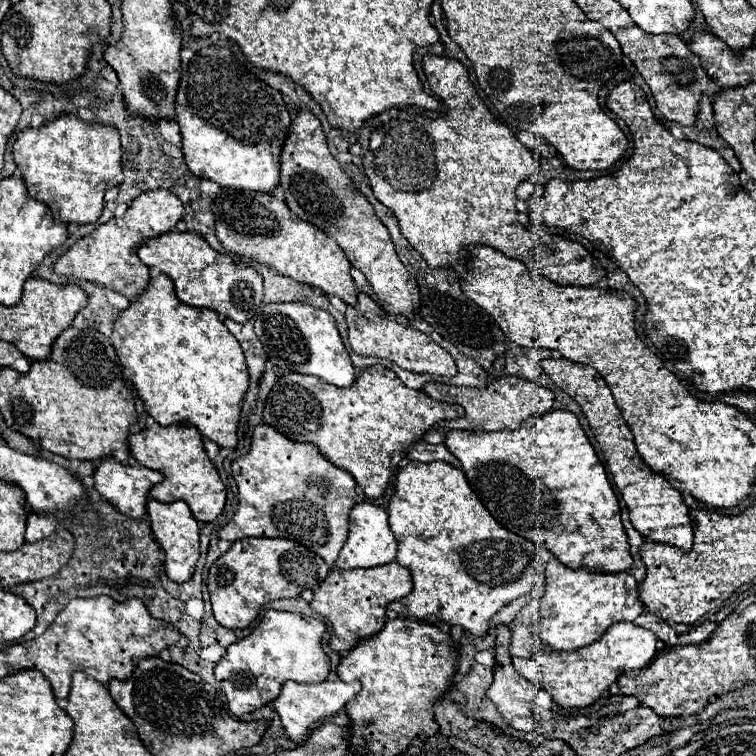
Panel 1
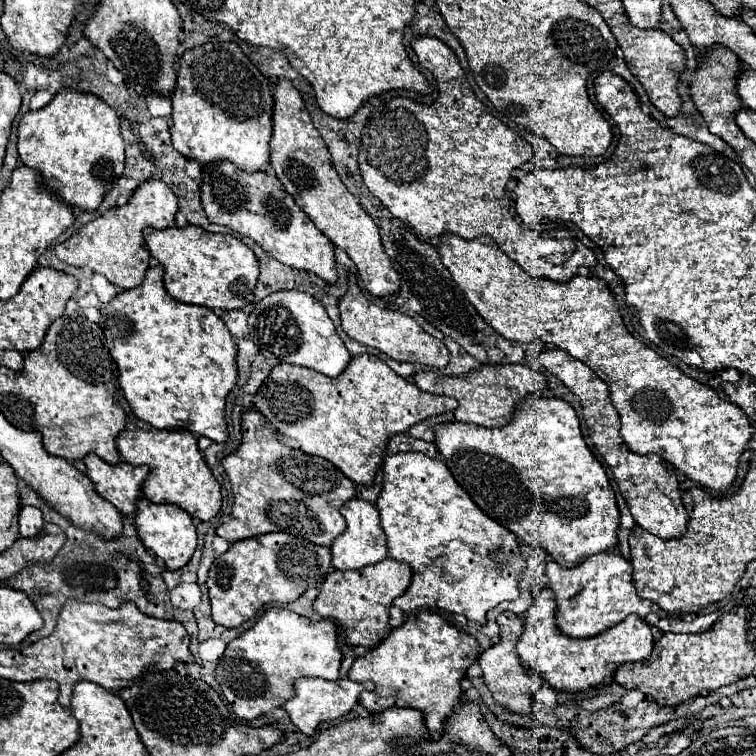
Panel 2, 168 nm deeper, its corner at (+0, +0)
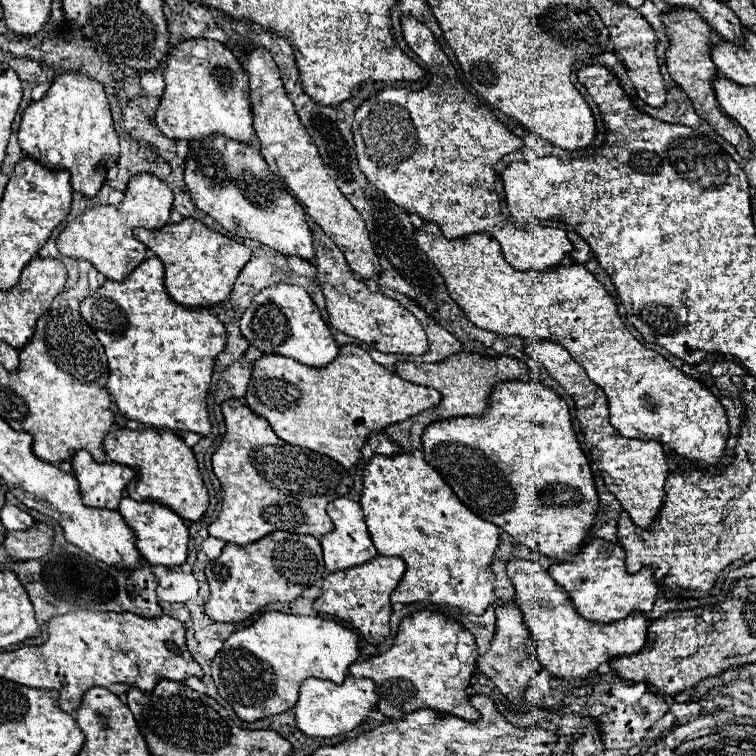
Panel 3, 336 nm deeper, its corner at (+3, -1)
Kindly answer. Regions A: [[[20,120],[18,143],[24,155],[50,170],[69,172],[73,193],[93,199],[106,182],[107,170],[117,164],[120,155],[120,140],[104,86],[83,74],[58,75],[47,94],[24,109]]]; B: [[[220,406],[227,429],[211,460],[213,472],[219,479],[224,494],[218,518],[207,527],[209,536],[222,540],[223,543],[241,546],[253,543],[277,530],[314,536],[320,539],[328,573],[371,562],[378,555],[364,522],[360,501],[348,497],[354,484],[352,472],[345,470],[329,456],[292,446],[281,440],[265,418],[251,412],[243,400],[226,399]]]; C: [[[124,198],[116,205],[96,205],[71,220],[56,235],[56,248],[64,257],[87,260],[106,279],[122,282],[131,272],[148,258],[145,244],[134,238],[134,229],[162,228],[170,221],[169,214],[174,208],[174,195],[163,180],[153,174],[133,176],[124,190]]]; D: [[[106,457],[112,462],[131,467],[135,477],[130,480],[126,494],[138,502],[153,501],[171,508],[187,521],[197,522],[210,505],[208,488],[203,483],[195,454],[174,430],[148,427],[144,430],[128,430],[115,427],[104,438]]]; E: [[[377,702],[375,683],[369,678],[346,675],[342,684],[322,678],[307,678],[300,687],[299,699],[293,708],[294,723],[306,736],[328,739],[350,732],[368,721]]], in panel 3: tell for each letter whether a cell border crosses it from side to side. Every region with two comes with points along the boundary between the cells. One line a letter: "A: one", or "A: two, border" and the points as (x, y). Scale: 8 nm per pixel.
A: one
B: two, border (347, 496), (335, 497), (326, 506), (326, 513), (332, 521), (333, 528), (319, 538)
C: one
D: one
E: one

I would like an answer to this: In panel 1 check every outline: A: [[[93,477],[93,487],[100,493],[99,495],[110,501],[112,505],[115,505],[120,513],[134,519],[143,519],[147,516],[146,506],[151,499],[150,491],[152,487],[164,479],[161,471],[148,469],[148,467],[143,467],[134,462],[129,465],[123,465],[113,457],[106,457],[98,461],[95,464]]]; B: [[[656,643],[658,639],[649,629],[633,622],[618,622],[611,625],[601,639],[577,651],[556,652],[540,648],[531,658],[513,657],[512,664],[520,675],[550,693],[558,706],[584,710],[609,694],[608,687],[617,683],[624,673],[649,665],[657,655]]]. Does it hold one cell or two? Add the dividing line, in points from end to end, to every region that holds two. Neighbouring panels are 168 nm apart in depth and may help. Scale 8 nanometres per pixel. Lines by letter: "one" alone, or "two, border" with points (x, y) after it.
A: one
B: one

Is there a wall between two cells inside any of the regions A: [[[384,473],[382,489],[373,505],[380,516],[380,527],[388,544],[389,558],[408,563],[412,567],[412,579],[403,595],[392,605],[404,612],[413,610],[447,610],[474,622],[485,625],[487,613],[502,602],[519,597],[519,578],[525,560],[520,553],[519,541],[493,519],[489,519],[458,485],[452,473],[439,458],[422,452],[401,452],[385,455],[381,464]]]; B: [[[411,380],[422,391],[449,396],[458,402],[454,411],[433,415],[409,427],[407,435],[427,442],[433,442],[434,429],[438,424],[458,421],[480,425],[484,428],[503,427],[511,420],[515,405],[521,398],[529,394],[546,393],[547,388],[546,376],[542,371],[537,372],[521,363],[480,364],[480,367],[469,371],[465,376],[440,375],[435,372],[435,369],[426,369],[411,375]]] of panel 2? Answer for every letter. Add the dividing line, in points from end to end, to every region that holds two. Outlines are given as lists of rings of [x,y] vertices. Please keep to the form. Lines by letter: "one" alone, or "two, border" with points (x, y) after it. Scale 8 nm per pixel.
A: one
B: one

